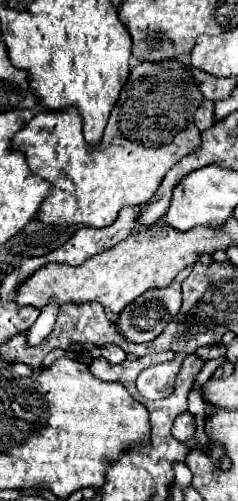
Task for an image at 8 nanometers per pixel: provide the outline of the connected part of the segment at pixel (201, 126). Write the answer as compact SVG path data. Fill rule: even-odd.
M204 100L204 104L196 110L196 126L200 132L212 128L216 124L216 116L214 116L214 102L210 100Z

